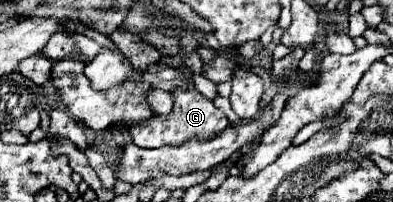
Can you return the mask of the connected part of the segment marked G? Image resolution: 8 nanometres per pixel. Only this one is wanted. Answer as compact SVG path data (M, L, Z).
M175 89L171 91L175 97L175 107L169 115L155 115L147 121L135 123L131 125L131 135L133 135L133 143L139 147L163 147L163 145L185 145L189 139L199 139L199 141L207 141L217 137L225 127L227 127L227 117L223 111L219 111L211 99L203 97L197 89L189 89L189 91L181 91Z

